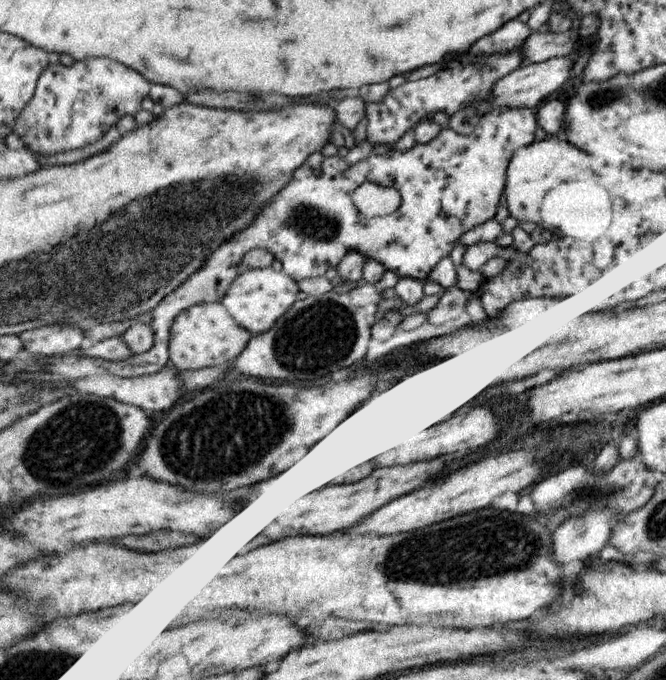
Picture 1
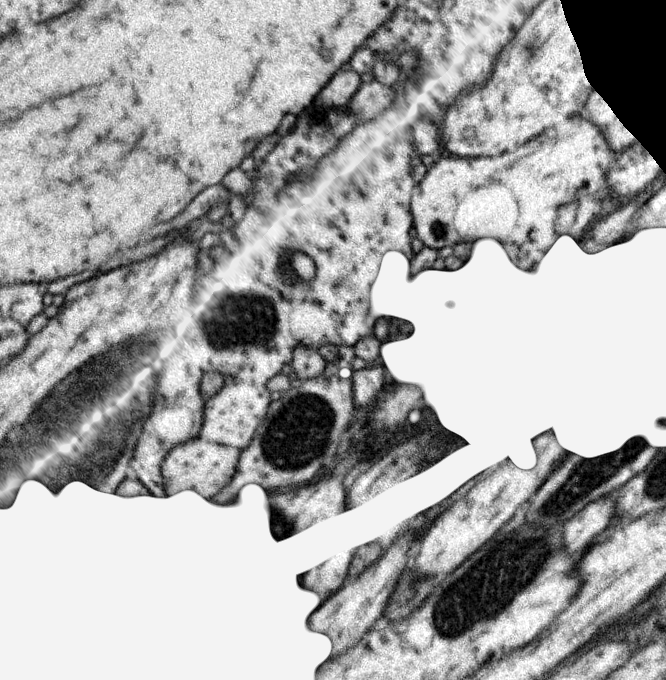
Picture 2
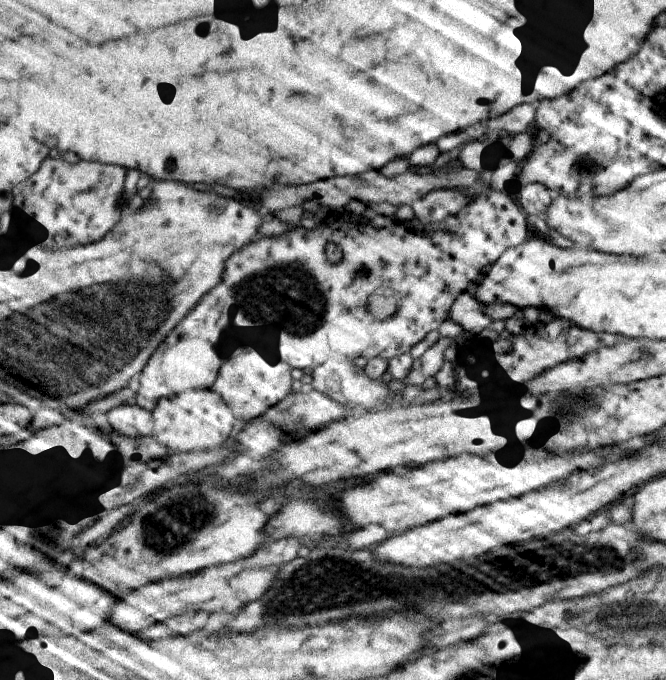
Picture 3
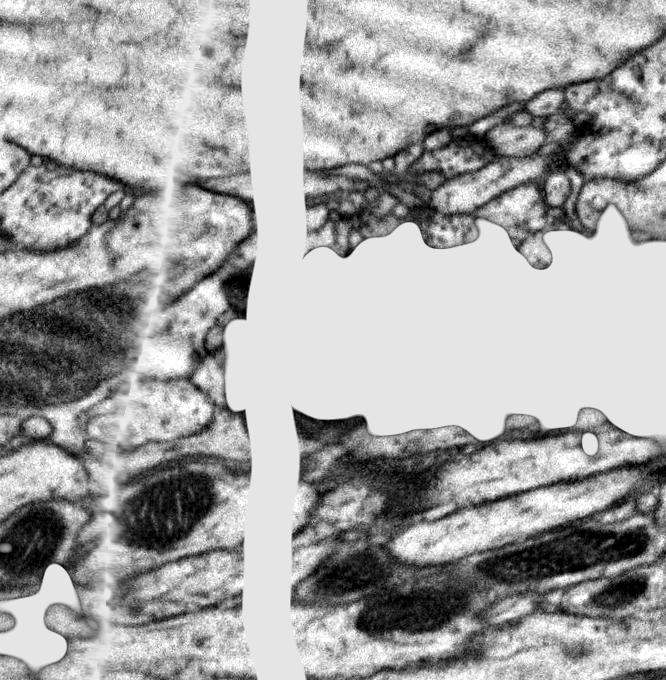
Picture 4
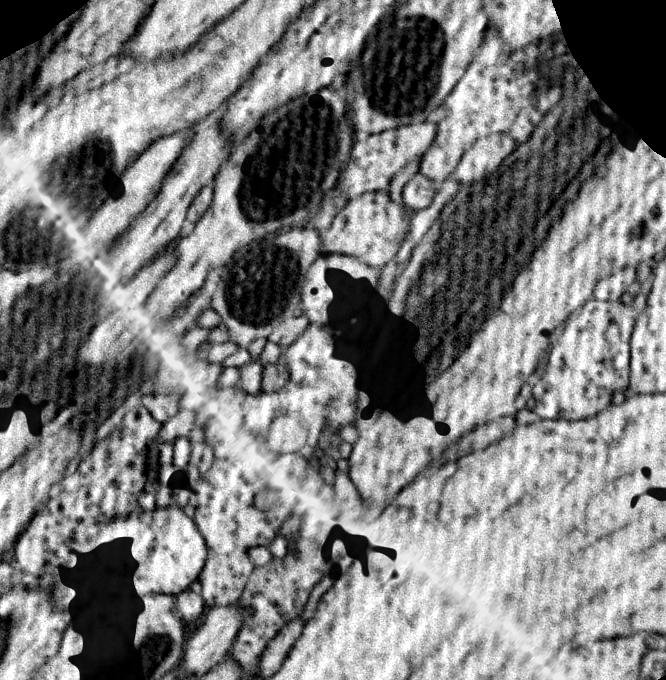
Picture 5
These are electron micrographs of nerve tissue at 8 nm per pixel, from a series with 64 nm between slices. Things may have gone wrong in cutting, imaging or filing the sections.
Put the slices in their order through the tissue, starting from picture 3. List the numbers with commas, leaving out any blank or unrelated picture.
3, 4, 2, 1, 5

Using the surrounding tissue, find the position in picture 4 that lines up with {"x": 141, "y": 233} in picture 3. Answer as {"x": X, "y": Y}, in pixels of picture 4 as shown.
{"x": 117, "y": 244}

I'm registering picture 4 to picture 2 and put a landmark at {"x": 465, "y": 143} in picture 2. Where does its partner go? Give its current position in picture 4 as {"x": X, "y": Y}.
{"x": 590, "y": 213}

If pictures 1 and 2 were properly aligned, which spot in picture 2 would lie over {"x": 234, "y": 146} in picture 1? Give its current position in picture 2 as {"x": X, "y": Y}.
{"x": 137, "y": 295}

